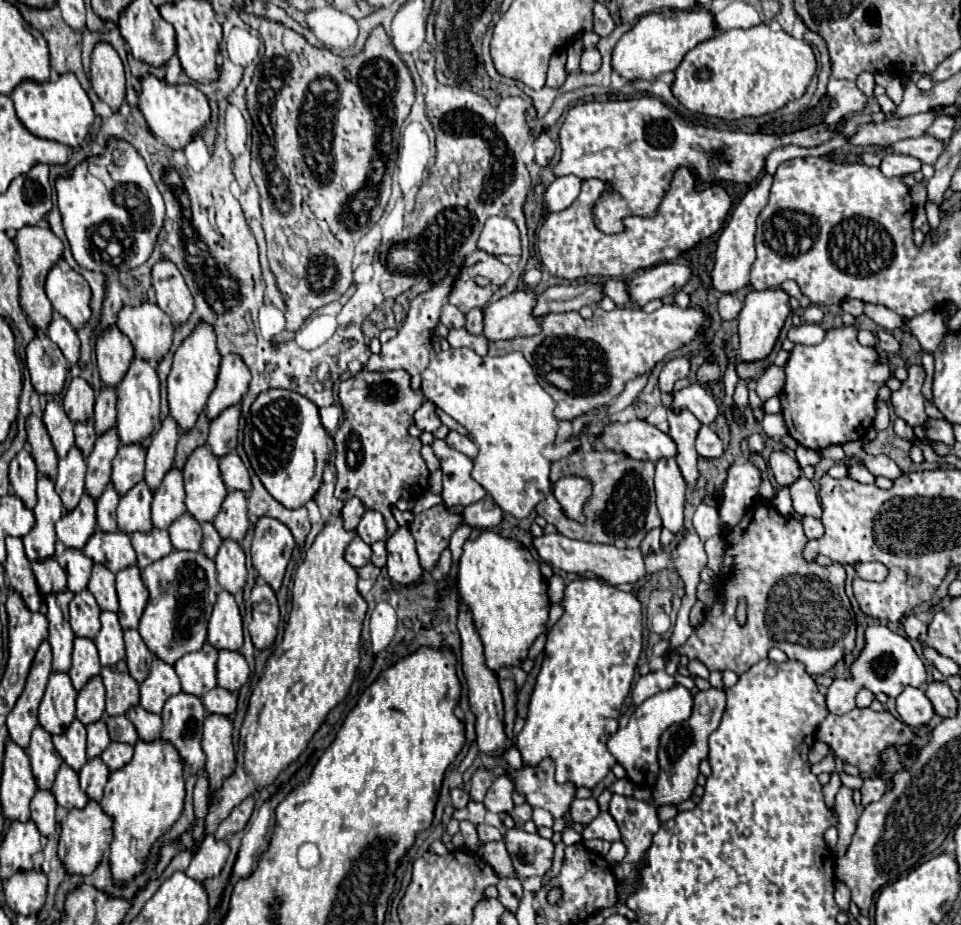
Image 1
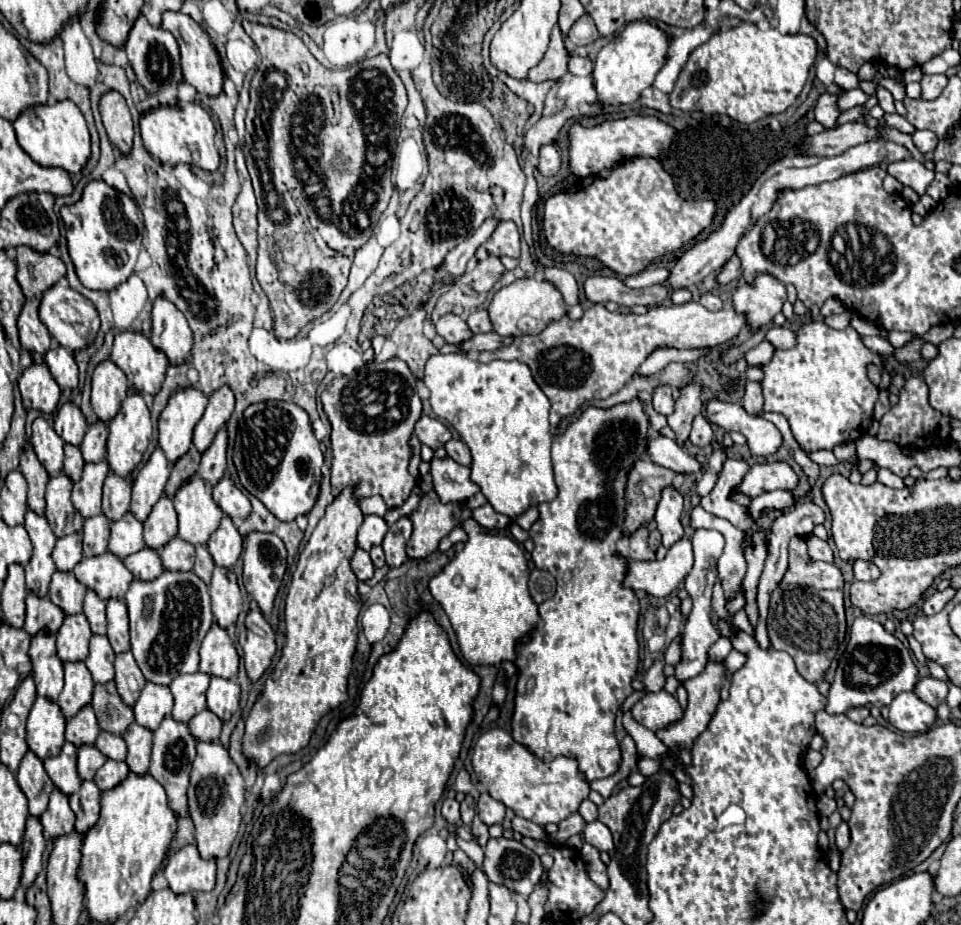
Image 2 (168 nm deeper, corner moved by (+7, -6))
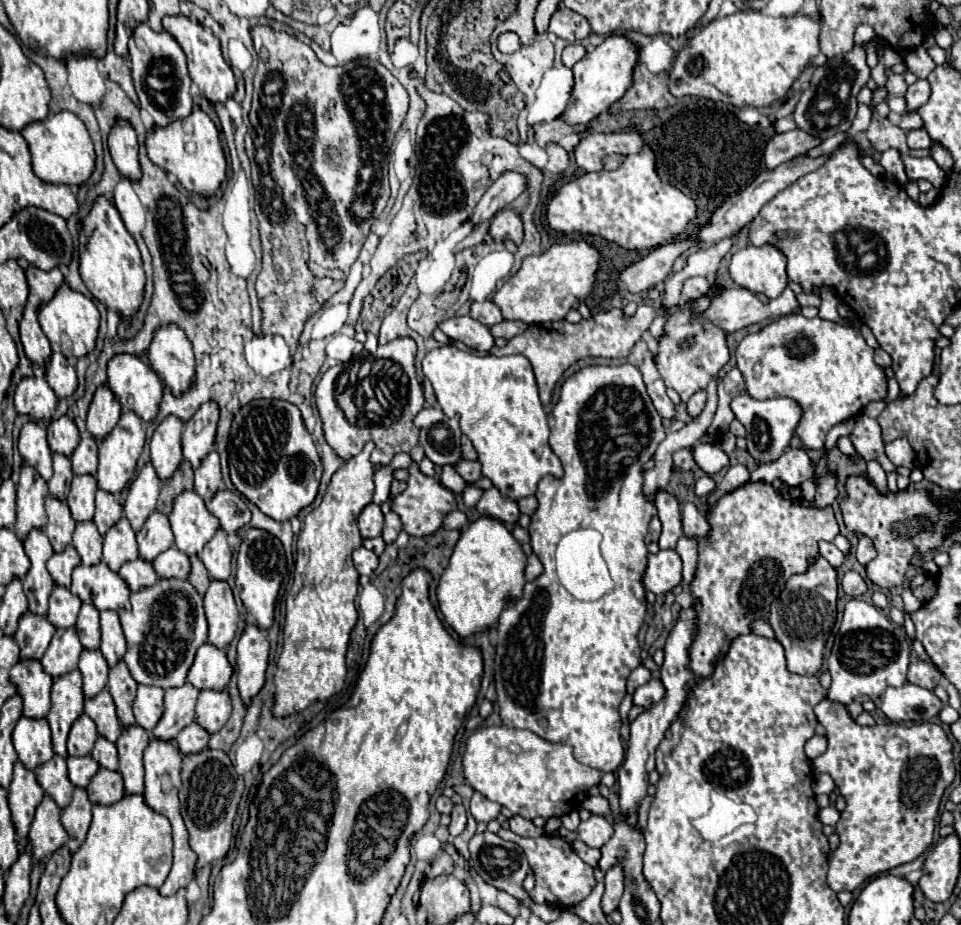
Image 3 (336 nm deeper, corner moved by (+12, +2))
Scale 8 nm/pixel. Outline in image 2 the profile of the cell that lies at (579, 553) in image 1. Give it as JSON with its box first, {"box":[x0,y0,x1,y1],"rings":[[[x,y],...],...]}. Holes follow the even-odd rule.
{"box":[623,538,693,598],"rings":[[[681,538],[673,548],[669,548],[663,560],[635,562],[627,560],[627,572],[623,576],[623,586],[633,590],[645,590],[651,596],[663,598],[671,594],[679,582],[689,574],[693,566],[693,548],[689,538]]]}

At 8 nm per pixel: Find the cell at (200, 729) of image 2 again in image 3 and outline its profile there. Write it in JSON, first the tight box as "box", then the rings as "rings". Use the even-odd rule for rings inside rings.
{"box":[174,722,210,756],"rings":[[[192,722],[188,728],[184,728],[176,736],[174,742],[176,742],[178,750],[182,752],[182,756],[188,756],[188,754],[202,752],[208,746],[208,738],[210,738],[210,734],[204,728],[200,728],[196,722]]]}

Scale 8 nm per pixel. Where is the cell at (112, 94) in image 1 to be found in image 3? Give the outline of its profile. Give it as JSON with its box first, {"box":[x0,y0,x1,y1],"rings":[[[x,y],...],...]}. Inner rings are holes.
{"box":[108,120,140,180],"rings":[[[118,120],[110,132],[108,148],[120,176],[128,180],[140,180],[140,162],[138,162],[138,138],[130,124]]]}

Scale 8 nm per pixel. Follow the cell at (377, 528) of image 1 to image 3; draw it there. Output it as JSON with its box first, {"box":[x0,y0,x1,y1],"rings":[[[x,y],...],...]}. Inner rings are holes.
{"box":[358,502,384,538],"rings":[[[370,502],[360,518],[358,518],[358,526],[360,526],[360,534],[362,538],[374,538],[374,536],[380,536],[382,534],[382,524],[384,524],[384,514],[380,510],[378,504]]]}

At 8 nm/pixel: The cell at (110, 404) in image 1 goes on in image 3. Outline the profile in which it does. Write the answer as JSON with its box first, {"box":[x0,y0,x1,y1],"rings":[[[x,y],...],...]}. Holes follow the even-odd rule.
{"box":[70,438,98,476],"rings":[[[82,438],[78,448],[70,456],[72,460],[72,472],[76,476],[82,474],[96,474],[96,464],[98,464],[98,442],[94,438]]]}

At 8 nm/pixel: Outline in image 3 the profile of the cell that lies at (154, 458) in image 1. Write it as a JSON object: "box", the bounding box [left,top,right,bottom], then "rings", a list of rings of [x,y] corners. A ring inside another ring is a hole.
{"box":[124,464,162,532],"rings":[[[146,464],[142,472],[130,482],[128,498],[124,504],[124,516],[128,518],[134,532],[138,532],[144,520],[148,520],[148,516],[156,510],[160,484],[162,480],[156,476],[152,464]]]}

